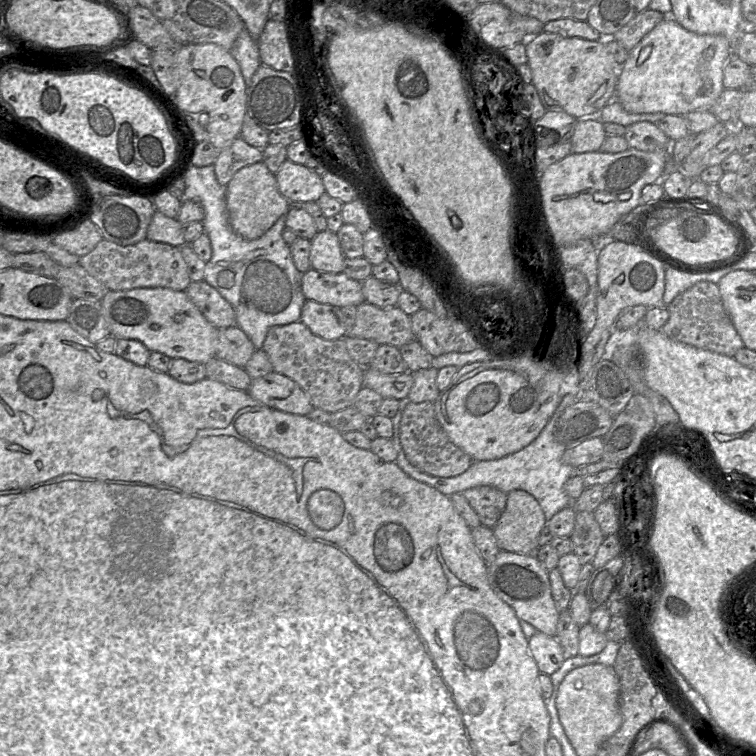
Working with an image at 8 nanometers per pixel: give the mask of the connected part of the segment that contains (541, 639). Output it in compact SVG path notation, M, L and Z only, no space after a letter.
M538 631L529 639L529 650L539 672L548 676L558 671L567 658L556 637Z

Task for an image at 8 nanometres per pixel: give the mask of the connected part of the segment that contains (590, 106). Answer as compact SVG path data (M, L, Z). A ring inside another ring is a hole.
M542 31L528 37L525 45L532 84L547 111L560 111L582 118L599 113L615 98L619 67L613 63L604 40L590 41Z

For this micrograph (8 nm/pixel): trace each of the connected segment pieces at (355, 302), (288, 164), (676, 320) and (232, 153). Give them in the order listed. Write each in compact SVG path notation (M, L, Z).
M310 268L302 274L302 293L306 300L313 300L317 303L335 307L358 306L365 302L362 281L351 279L343 272L328 273Z
M286 159L275 174L279 192L290 203L316 202L325 193L320 175Z
M700 281L674 298L668 305L669 319L661 328L663 334L673 341L691 345L696 348L709 350L722 355L733 357L735 353L745 347L741 337L726 313L720 296L718 284Z
M237 137L229 147L219 152L214 162L216 179L220 185L226 187L238 170L262 159L262 149L250 146L241 137Z

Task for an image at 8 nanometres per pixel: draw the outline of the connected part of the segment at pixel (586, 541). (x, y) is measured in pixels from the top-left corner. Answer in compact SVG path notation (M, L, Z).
M593 511L576 513L573 532L570 536L575 553L581 565L592 563L605 536L595 519Z

